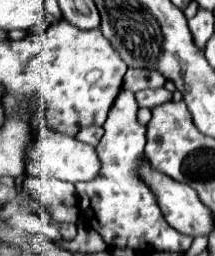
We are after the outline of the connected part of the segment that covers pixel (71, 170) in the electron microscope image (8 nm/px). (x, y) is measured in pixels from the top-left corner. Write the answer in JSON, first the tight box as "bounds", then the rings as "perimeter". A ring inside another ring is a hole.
{"bounds":[35,124,99,184],"perimeter":[[[41,124],[35,132],[35,154],[51,170],[53,178],[77,184],[77,178],[93,180],[99,172],[99,158],[95,148],[79,142],[77,138],[51,130],[47,124]]]}

